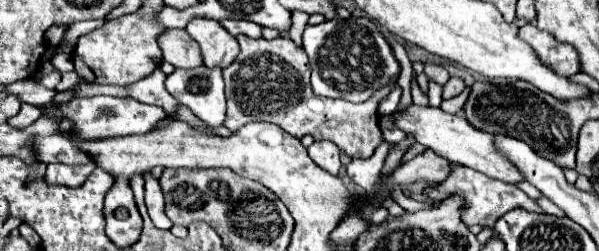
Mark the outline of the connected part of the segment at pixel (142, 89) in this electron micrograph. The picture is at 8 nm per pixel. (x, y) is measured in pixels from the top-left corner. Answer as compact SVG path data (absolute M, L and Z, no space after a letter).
M156 68L150 76L130 84L130 86L84 86L78 88L76 92L80 96L96 96L96 94L110 94L110 96L120 96L120 98L136 98L138 102L148 102L156 104L166 110L170 120L176 120L176 110L180 106L178 100L174 100L168 90L164 88L166 74Z

